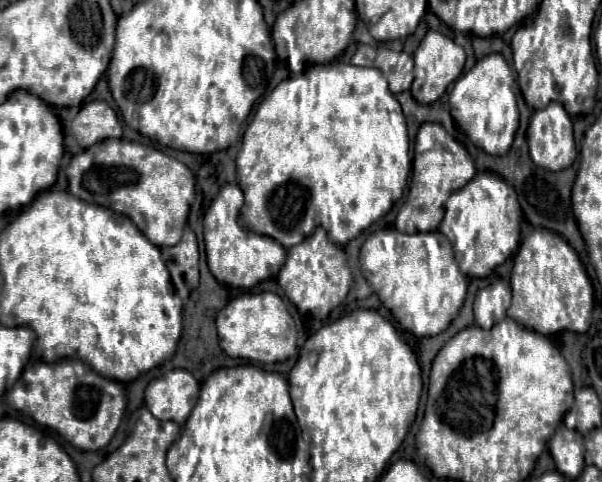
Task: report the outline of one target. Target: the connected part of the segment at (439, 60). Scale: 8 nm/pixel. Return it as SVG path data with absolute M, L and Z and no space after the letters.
M428 31L426 37L420 41L416 53L414 53L414 83L412 83L412 95L418 103L428 105L440 99L446 91L446 87L458 79L458 75L464 69L466 53L460 45L456 45L452 39L438 31Z

